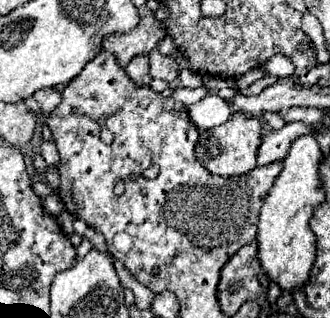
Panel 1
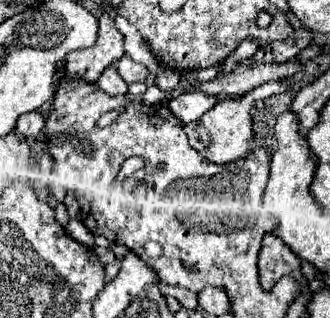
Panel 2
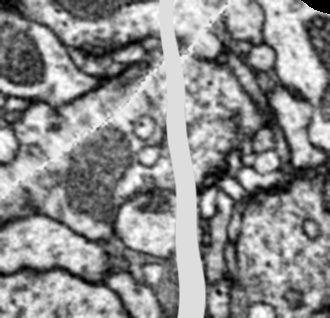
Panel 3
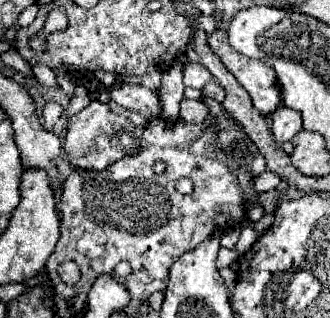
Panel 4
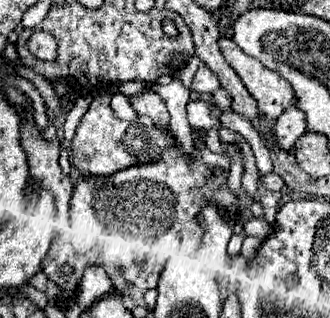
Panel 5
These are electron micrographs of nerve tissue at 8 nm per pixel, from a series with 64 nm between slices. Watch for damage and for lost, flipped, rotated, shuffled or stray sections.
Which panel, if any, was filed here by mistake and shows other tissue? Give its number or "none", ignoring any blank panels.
none

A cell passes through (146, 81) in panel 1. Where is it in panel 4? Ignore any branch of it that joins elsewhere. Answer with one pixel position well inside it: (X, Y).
(213, 91)

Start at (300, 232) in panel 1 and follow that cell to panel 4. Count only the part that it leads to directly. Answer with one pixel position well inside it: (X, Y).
(21, 252)

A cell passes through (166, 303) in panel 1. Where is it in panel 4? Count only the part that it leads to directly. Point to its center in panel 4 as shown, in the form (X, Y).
(107, 295)

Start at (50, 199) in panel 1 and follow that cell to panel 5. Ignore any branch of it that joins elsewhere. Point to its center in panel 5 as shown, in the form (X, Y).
(249, 247)

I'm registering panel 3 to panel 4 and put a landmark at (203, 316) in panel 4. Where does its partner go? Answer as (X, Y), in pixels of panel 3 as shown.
(27, 57)

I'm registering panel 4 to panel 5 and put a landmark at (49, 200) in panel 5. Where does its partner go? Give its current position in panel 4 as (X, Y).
(43, 197)

